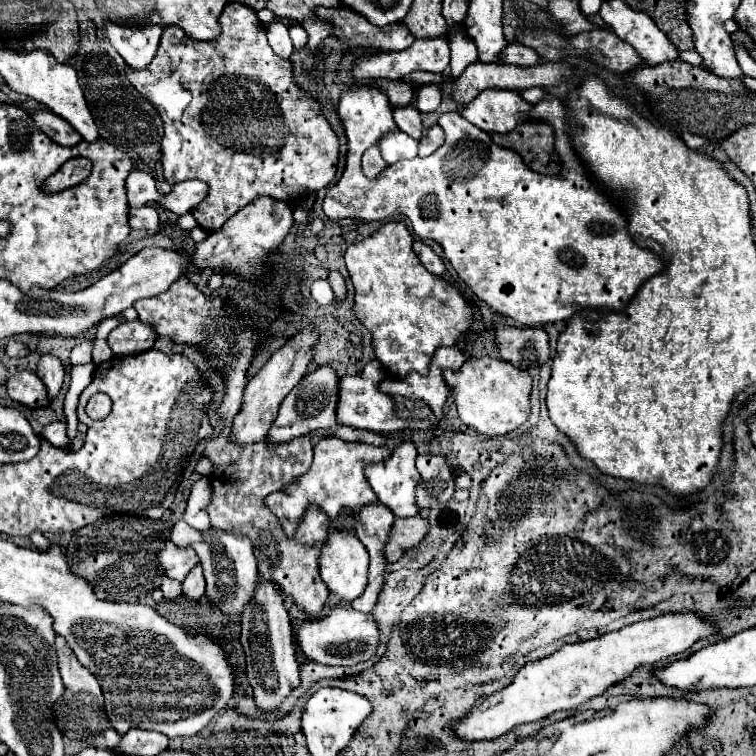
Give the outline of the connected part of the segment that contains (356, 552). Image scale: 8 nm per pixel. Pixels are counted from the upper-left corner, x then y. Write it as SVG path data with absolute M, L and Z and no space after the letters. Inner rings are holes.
M329 529L325 545L321 547L321 557L319 557L319 573L325 585L329 587L329 591L337 593L345 601L357 599L367 585L367 567L369 567L369 553L365 545L353 533Z

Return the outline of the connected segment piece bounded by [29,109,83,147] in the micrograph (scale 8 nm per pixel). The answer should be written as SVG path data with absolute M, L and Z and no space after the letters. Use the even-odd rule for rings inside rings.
M39 109L39 111L33 111L29 115L35 121L35 125L43 129L43 133L47 133L55 143L59 143L63 147L73 147L73 145L83 141L83 137L65 119L61 119L59 115L55 115L51 111Z

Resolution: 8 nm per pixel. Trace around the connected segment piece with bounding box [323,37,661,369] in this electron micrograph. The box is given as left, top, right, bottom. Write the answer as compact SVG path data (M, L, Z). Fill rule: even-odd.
M447 37L441 39L415 39L409 49L397 53L371 53L357 57L352 65L353 85L341 94L337 103L337 117L345 129L347 137L347 165L341 179L335 187L329 187L323 199L323 211L329 219L355 219L355 221L379 221L389 215L405 215L417 237L429 237L437 241L445 257L451 261L457 275L471 287L471 291L487 303L493 311L515 319L525 327L495 327L495 343L499 349L501 359L529 369L535 365L543 365L549 359L549 339L547 333L539 327L545 323L569 321L569 317L585 307L599 307L599 309L623 309L625 301L641 287L641 281L657 275L661 271L661 257L655 257L653 251L641 249L633 245L633 239L627 233L625 215L621 209L589 179L587 169L581 165L579 157L573 153L569 143L569 131L565 123L565 107L563 103L553 97L545 95L539 103L533 105L529 111L529 121L545 121L553 127L555 133L555 151L561 157L561 171L557 175L539 175L533 173L523 161L519 153L511 149L497 147L489 133L477 129L469 121L465 121L459 113L443 113L439 117L439 125L453 125L453 141L447 141L429 157L421 159L407 159L391 165L379 179L371 181L361 171L361 155L369 149L383 133L393 131L397 125L393 121L393 107L383 91L365 85L369 79L389 79L399 81L413 71L447 71L449 69L449 41ZM353 107L363 107L357 125L355 125L355 139L353 141Z

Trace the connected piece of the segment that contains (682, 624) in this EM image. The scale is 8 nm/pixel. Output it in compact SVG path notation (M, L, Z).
M667 613L627 625L613 633L605 633L597 639L563 645L549 657L531 661L521 667L511 685L501 691L495 691L483 703L473 705L465 717L451 723L449 727L453 735L463 741L483 741L501 737L519 723L539 721L551 715L553 711L573 709L579 703L601 695L623 677L631 675L633 669L647 663L657 663L671 655L685 653L697 639L709 637L713 633L713 625L693 613Z

